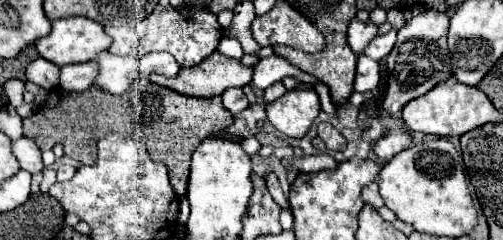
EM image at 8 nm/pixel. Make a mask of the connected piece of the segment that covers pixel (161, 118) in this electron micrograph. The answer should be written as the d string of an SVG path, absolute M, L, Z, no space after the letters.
M138 78L122 96L114 96L110 92L102 92L102 88L90 88L84 92L66 92L62 88L54 88L48 94L46 104L42 104L32 116L24 118L24 134L30 136L40 150L50 150L54 144L62 144L66 156L82 162L82 164L94 164L96 162L96 142L114 132L114 124L142 124L142 130L146 130L146 148L150 152L150 158L156 162L166 164L168 174L170 174L170 184L176 190L178 196L186 194L186 186L188 186L188 172L190 172L190 160L192 154L196 150L196 146L200 144L200 140L204 140L206 136L214 134L214 132L222 132L226 130L230 124L234 122L234 116L230 112L226 112L222 108L222 98L196 98L196 96L186 96L174 90L168 90L164 86L152 84L148 78Z

